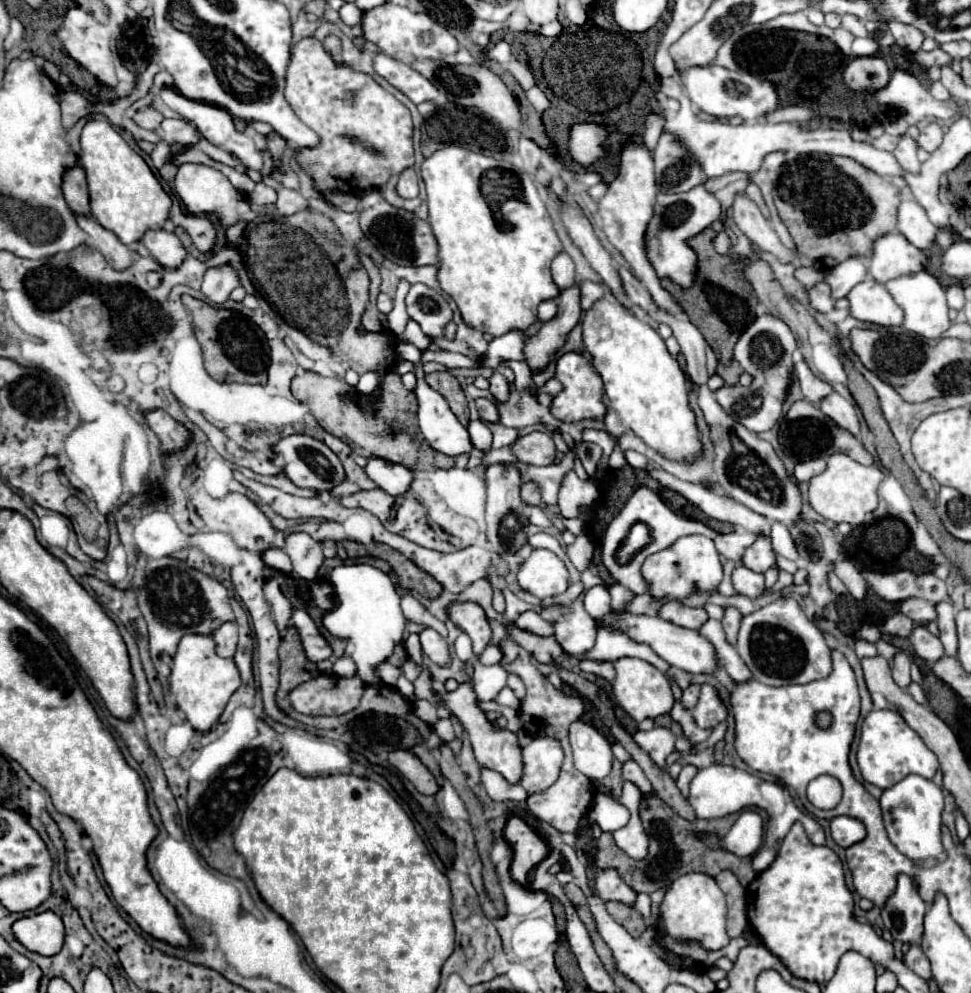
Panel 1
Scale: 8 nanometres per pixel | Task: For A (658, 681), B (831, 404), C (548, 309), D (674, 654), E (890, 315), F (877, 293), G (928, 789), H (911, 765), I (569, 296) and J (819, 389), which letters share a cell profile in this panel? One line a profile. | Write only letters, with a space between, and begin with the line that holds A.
A
B
C
D
E F
G
H
I
J

